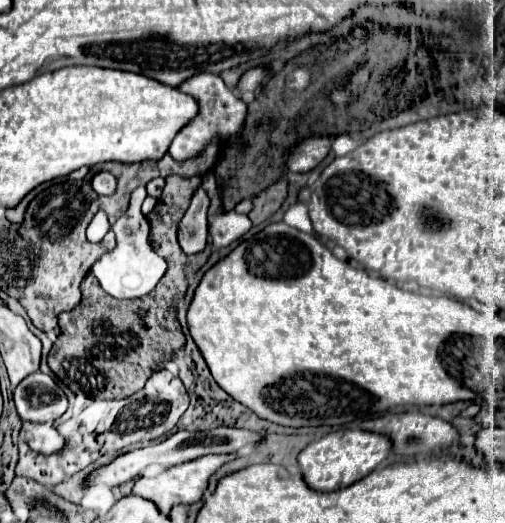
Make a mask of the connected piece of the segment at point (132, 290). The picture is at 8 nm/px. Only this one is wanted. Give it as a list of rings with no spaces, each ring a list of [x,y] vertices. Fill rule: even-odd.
[[[135,188],[131,194],[131,204],[129,210],[117,220],[111,229],[115,233],[116,246],[113,250],[105,252],[95,264],[93,264],[93,274],[97,276],[101,288],[111,294],[113,298],[141,298],[149,294],[161,276],[167,270],[167,262],[157,255],[149,242],[149,226],[147,218],[141,214],[141,204],[145,200],[145,188]],[[135,236],[141,236],[141,252],[137,252],[137,240]]]

